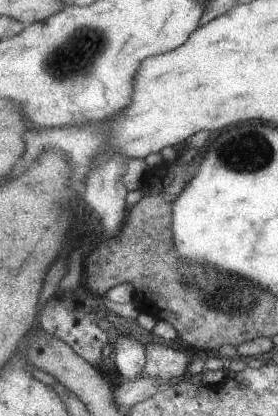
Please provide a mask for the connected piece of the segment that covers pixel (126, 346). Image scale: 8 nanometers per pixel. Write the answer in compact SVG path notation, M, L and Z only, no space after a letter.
M114 333L113 336L116 338L113 342L111 360L116 366L116 376L119 379L131 381L144 379L142 372L144 372L144 368L148 364L146 345L141 344L132 336L117 333Z

